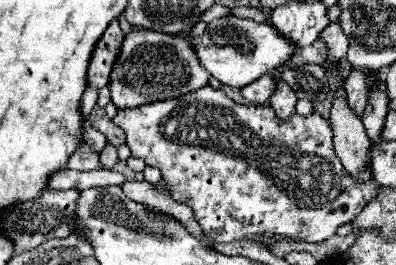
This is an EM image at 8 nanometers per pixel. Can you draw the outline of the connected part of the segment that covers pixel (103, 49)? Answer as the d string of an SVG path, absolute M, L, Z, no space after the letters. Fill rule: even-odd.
M114 20L104 32L104 38L100 38L100 42L96 44L96 52L92 54L92 62L88 68L88 86L102 88L108 84L110 72L120 54L122 42L124 42L124 34L120 30L118 20Z

